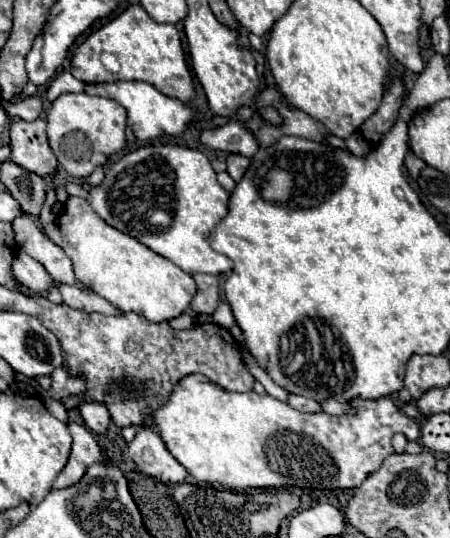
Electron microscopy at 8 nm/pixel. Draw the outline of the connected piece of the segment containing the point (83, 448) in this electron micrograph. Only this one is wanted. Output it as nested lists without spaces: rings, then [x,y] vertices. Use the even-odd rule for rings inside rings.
[[[68,422],[68,430],[72,434],[74,444],[72,444],[68,464],[64,466],[64,470],[54,480],[54,488],[68,488],[68,486],[80,482],[86,468],[102,458],[98,442],[94,440],[94,436],[84,426],[80,426],[76,422]]]

